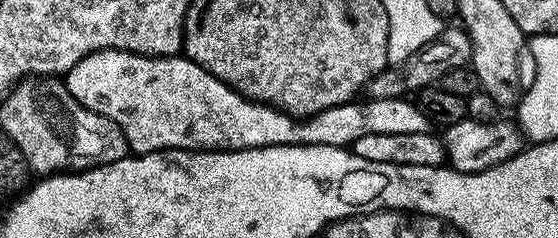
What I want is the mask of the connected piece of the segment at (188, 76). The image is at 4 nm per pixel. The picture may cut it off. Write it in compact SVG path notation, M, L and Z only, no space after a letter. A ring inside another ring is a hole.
M98 51L68 71L69 93L81 106L115 122L137 155L158 151L252 151L266 147L350 148L373 133L432 134L433 124L410 98L371 99L334 107L311 119L295 119L275 107L255 103L213 77L192 59L154 59L128 51Z

